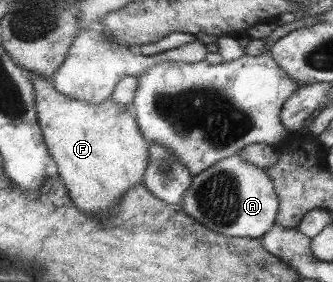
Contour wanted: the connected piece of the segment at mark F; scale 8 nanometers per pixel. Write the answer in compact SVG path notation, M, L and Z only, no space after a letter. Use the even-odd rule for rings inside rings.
M28 75L32 84L33 102L36 110L36 121L42 131L42 140L47 153L52 157L57 167L57 175L62 180L72 203L81 211L107 218L113 214L113 207L118 198L130 187L142 184L142 176L147 162L147 142L140 134L133 107L123 106L110 97L100 103L91 104L84 100L71 98L55 90L50 77Z

